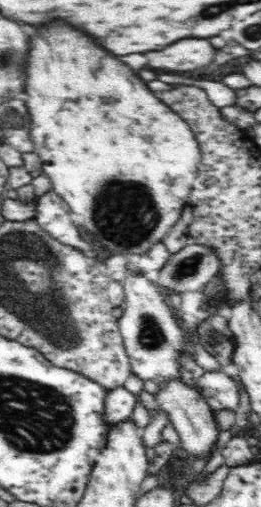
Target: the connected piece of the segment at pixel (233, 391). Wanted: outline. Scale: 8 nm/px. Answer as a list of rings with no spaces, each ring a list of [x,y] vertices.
[[[222,370],[205,372],[198,379],[196,385],[210,408],[220,410],[225,407],[238,408],[240,402],[239,384]]]

